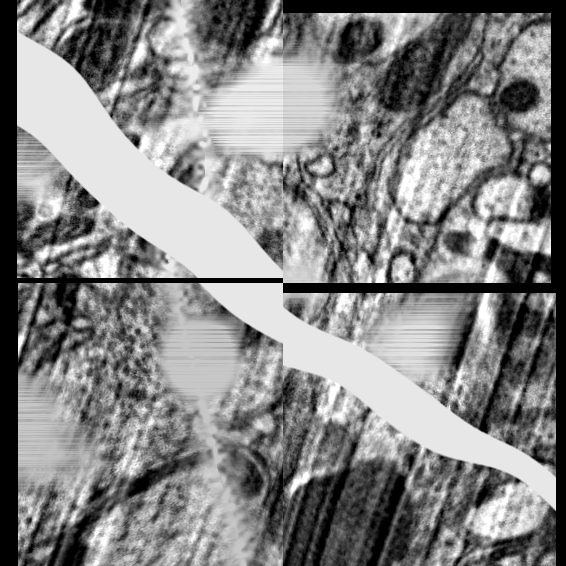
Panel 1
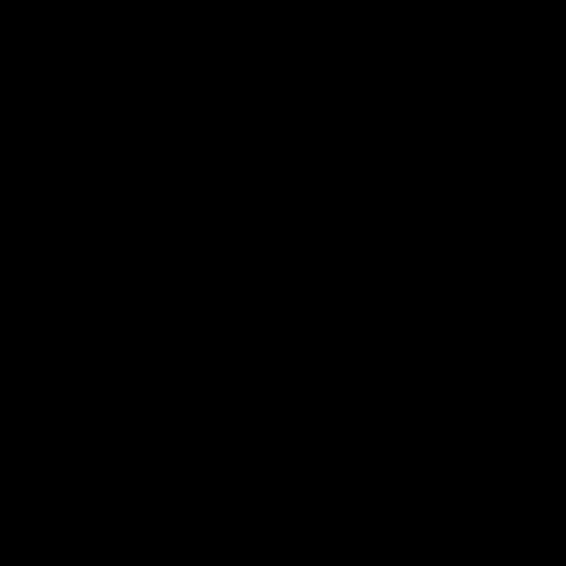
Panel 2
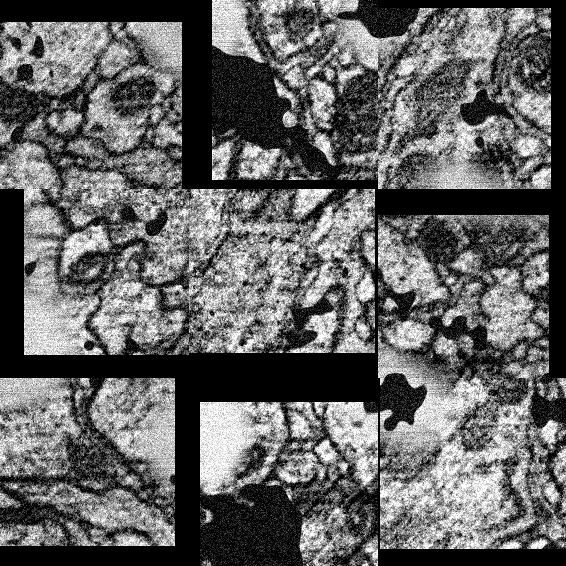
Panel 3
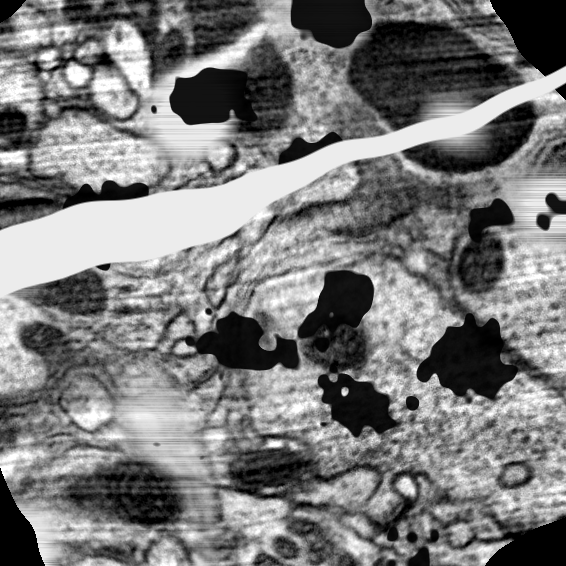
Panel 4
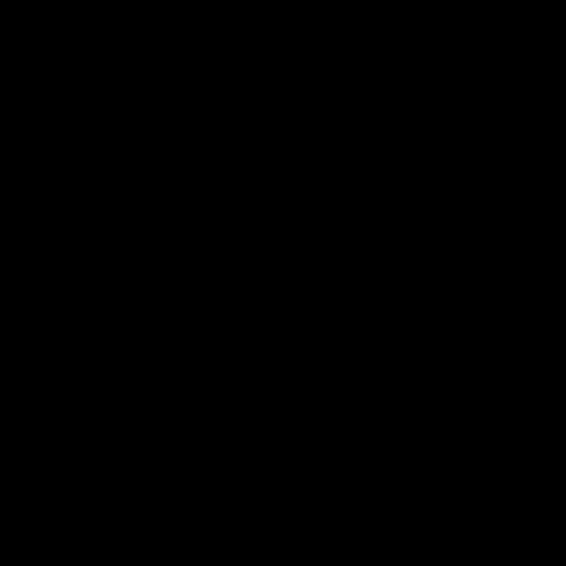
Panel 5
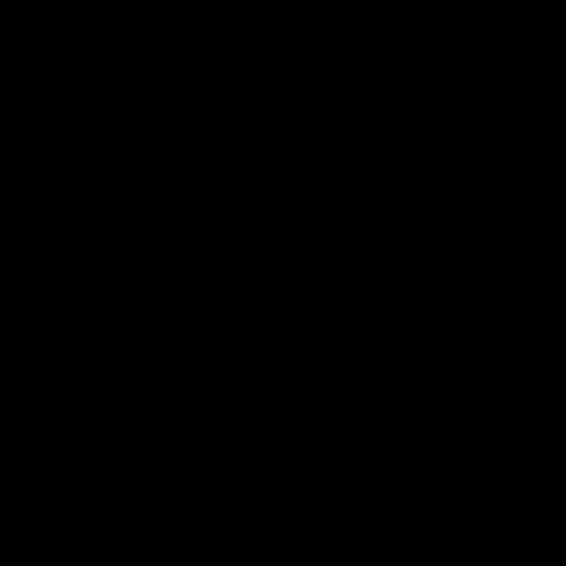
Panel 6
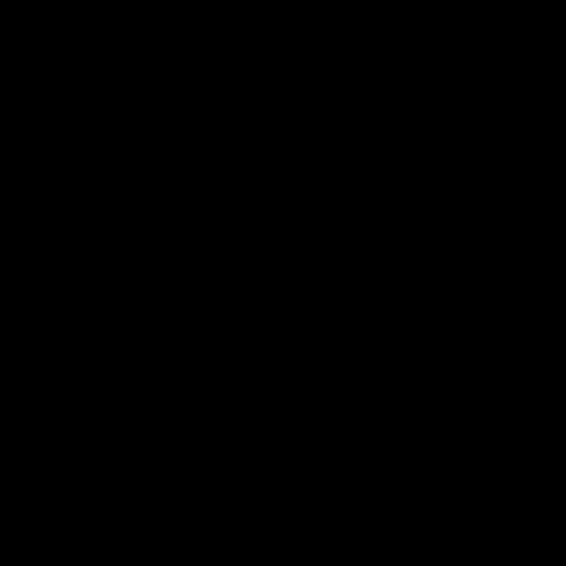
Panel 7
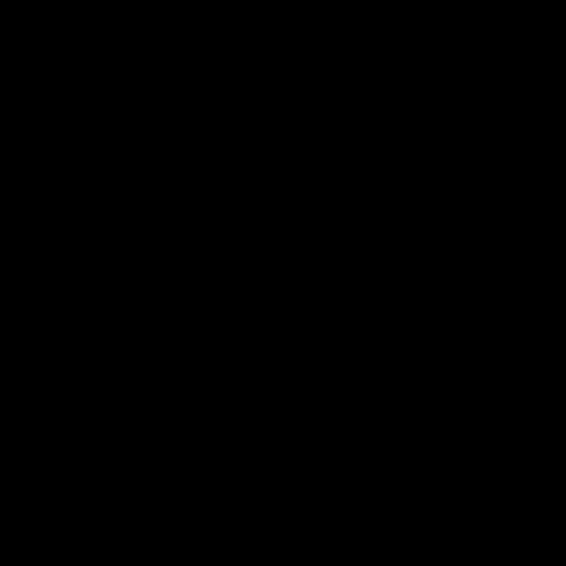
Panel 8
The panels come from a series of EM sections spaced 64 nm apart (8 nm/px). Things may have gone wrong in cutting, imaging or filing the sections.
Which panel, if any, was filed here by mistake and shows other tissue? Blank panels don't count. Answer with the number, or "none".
3

